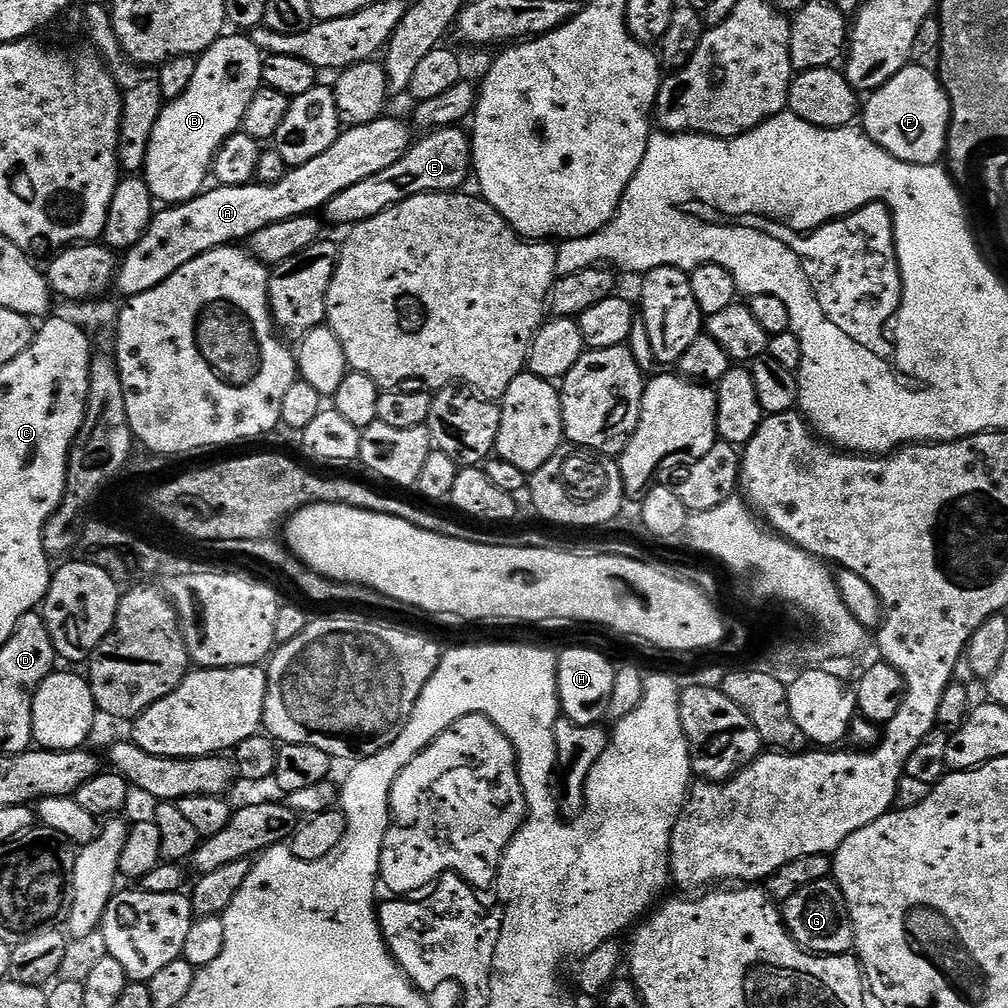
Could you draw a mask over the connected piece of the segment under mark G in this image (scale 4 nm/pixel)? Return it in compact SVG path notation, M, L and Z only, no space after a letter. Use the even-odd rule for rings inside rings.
M835 879L819 880L810 886L802 886L798 894L783 901L782 915L788 933L806 952L815 952L821 956L842 956L851 953L856 947L850 910Z

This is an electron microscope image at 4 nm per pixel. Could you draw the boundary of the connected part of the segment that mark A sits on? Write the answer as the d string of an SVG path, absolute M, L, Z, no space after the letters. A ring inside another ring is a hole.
M388 119L345 127L326 154L318 154L318 158L311 162L291 169L273 184L253 182L242 186L212 186L193 200L161 207L153 215L146 234L123 253L114 281L115 291L127 298L154 290L154 286L166 282L174 270L186 266L186 262L206 254L211 248L247 241L258 230L274 222L319 213L330 198L346 190L346 186L370 178L370 174L382 174L386 166L394 166L398 158L405 156L414 143L413 129L407 123Z

